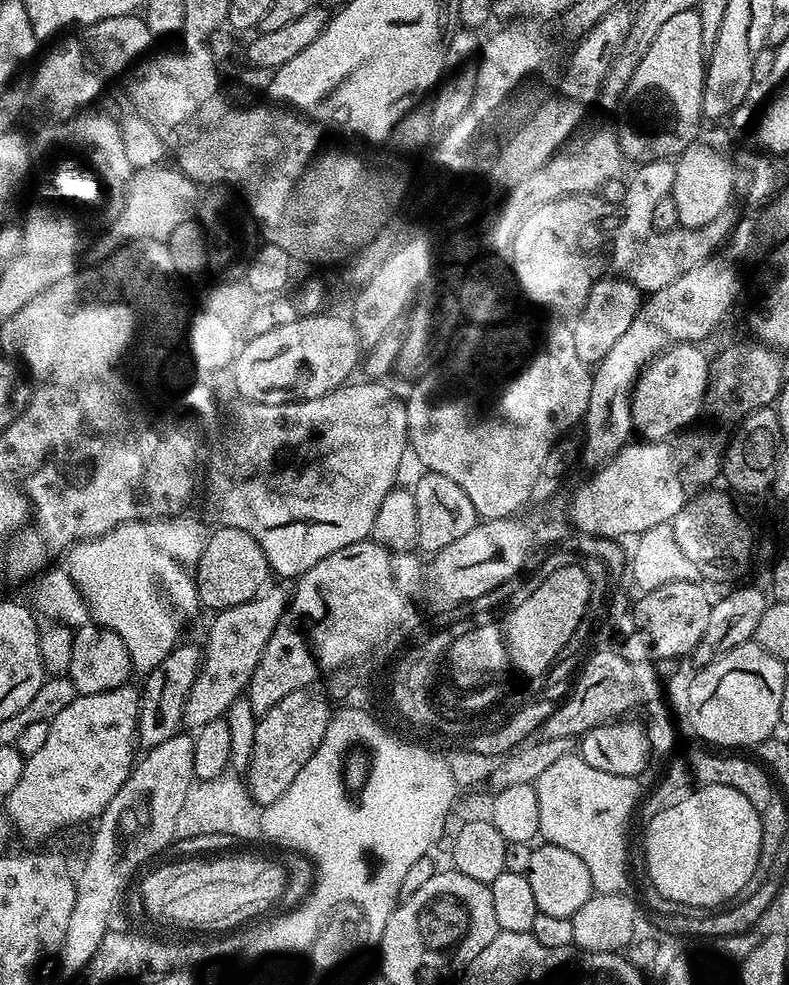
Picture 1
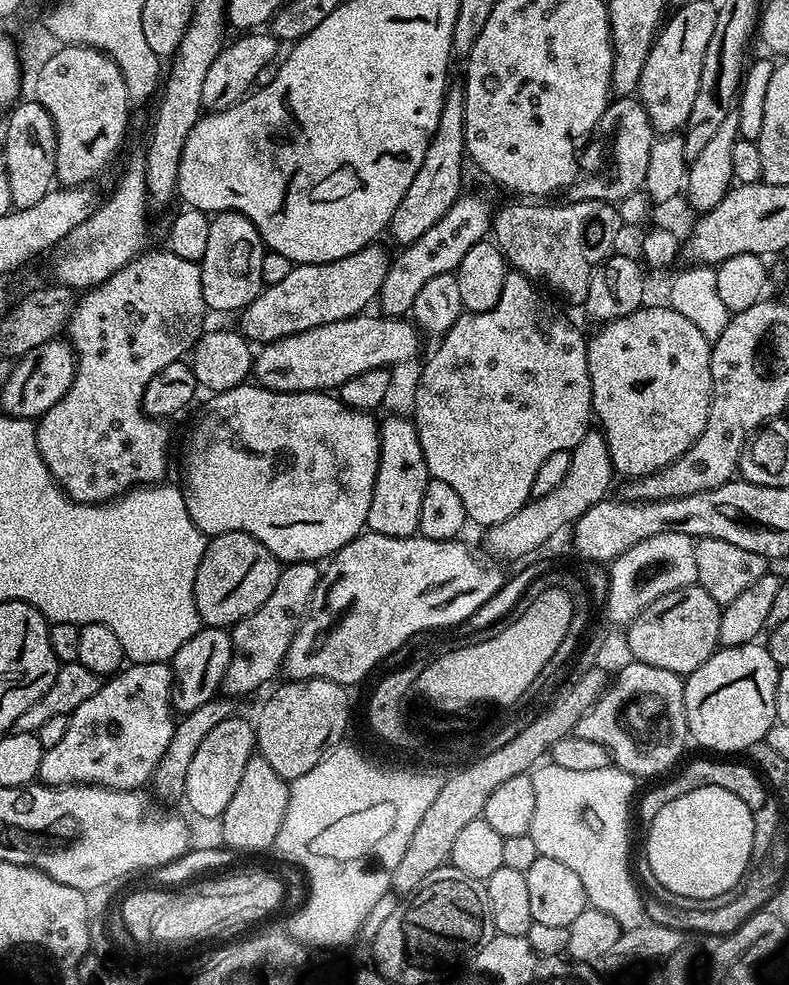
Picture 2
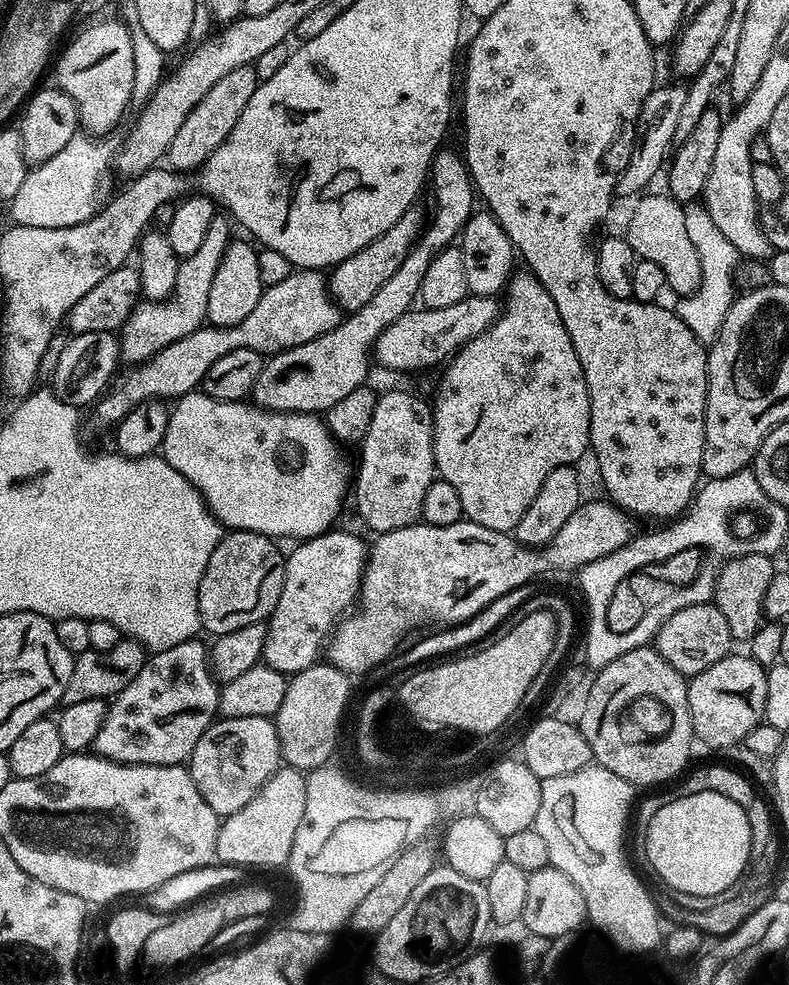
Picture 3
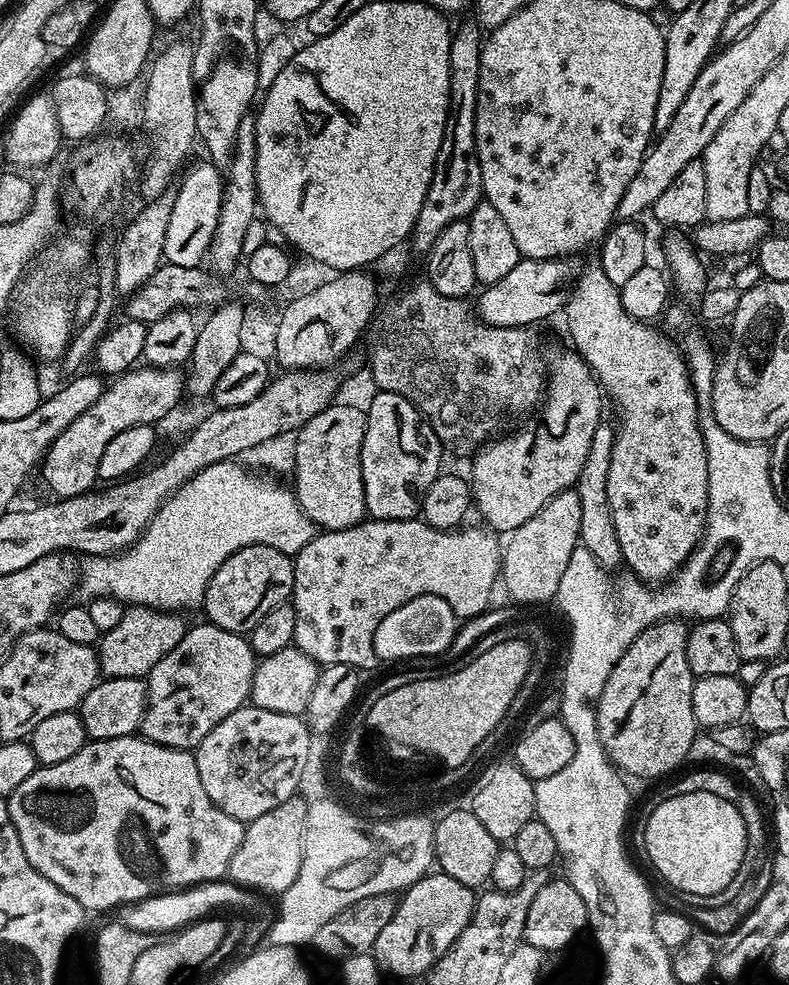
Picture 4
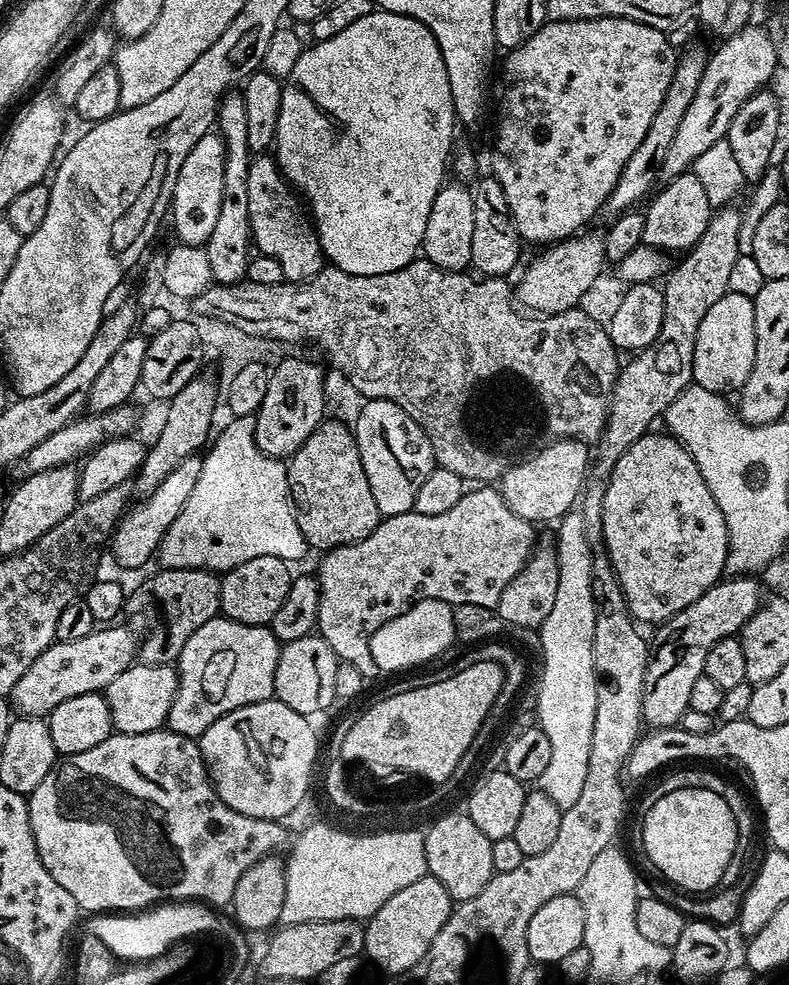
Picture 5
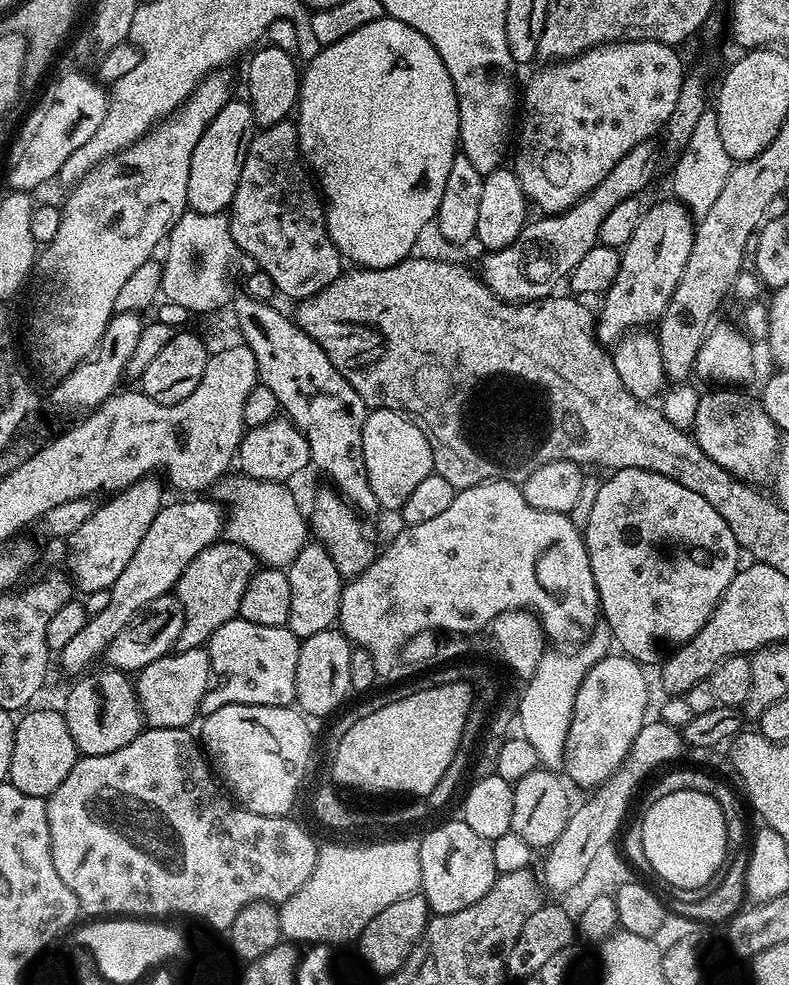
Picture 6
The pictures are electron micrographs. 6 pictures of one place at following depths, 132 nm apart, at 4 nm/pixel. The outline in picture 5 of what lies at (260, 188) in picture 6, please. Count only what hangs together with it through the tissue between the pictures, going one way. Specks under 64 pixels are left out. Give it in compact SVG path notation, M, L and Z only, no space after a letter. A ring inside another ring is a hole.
M253 155L246 178L246 194L250 194L250 230L255 251L276 259L282 266L285 281L309 280L326 267L316 225L296 189L281 174L275 155Z

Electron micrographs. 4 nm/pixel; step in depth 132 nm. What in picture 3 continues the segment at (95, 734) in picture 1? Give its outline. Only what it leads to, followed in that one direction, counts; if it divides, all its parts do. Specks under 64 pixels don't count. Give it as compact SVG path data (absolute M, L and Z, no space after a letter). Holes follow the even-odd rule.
M199 639L187 640L178 646L170 646L170 650L151 653L145 659L142 670L126 690L111 697L108 713L102 722L102 730L92 742L91 751L119 764L149 764L150 766L170 766L191 761L194 746L198 746L198 738L217 719L218 698L221 685L212 675L210 652L200 645Z

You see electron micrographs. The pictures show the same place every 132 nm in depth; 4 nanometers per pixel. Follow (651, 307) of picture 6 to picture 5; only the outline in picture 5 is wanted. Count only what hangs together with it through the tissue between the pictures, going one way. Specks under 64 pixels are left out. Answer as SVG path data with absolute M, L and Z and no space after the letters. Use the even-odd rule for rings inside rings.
M692 170L667 181L663 187L656 197L651 197L652 205L644 212L644 243L669 254L687 253L696 245L698 238L702 238L706 226L712 221L714 207Z

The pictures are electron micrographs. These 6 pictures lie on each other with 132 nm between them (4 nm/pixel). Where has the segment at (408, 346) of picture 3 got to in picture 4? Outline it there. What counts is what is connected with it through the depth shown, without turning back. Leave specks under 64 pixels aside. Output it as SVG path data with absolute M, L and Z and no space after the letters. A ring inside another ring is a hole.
M523 258L496 284L489 284L479 293L480 301L474 307L480 319L490 326L506 326L507 328L528 328L536 326L539 320L561 311L568 303L568 293L576 283L578 275L577 261L572 258L559 260L525 260Z

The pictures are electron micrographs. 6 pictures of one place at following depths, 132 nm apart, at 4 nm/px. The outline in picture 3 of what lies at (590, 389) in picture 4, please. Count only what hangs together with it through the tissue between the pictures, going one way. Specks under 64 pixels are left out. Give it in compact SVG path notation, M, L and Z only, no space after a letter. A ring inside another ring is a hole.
M520 270L513 271L512 279L508 282L506 295L502 300L499 318L482 334L478 334L478 338L474 338L470 342L463 344L462 347L457 350L455 356L451 357L451 359L443 365L442 371L444 371L444 373L440 376L440 385L436 388L436 404L434 400L434 403L431 405L434 462L436 463L436 471L439 479L450 482L450 486L454 486L454 491L458 493L458 498L462 502L464 516L467 517L467 519L478 522L478 526L486 526L486 530L498 530L499 532L509 534L515 533L518 522L522 522L522 514L526 514L526 506L530 506L530 502L534 502L534 494L538 494L538 490L542 490L542 482L546 482L546 474L550 474L550 470L558 470L558 466L566 466L567 464L575 465L577 463L576 459L578 459L583 452L587 453L590 448L588 442L590 438L590 394L586 390L586 378L582 370L582 362L578 362L578 354L574 350L574 342L570 342L570 334L566 334L566 326L562 326L562 318L558 314L558 306L554 306L554 298L550 298L546 286L542 286L542 282L538 282L538 278L535 274L527 270L521 270L521 272Z

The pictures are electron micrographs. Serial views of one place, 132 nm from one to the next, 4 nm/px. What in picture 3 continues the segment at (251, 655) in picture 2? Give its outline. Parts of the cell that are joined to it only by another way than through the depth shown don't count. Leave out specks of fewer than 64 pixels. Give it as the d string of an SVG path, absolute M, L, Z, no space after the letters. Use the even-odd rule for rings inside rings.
M329 530L295 545L291 553L287 553L284 561L284 581L282 594L278 594L278 602L266 623L266 646L264 647L263 663L274 670L285 674L295 674L306 670L310 665L321 659L322 649L331 637L342 617L357 603L360 595L360 579L364 576L364 566L368 559L369 549L352 532L336 532Z

